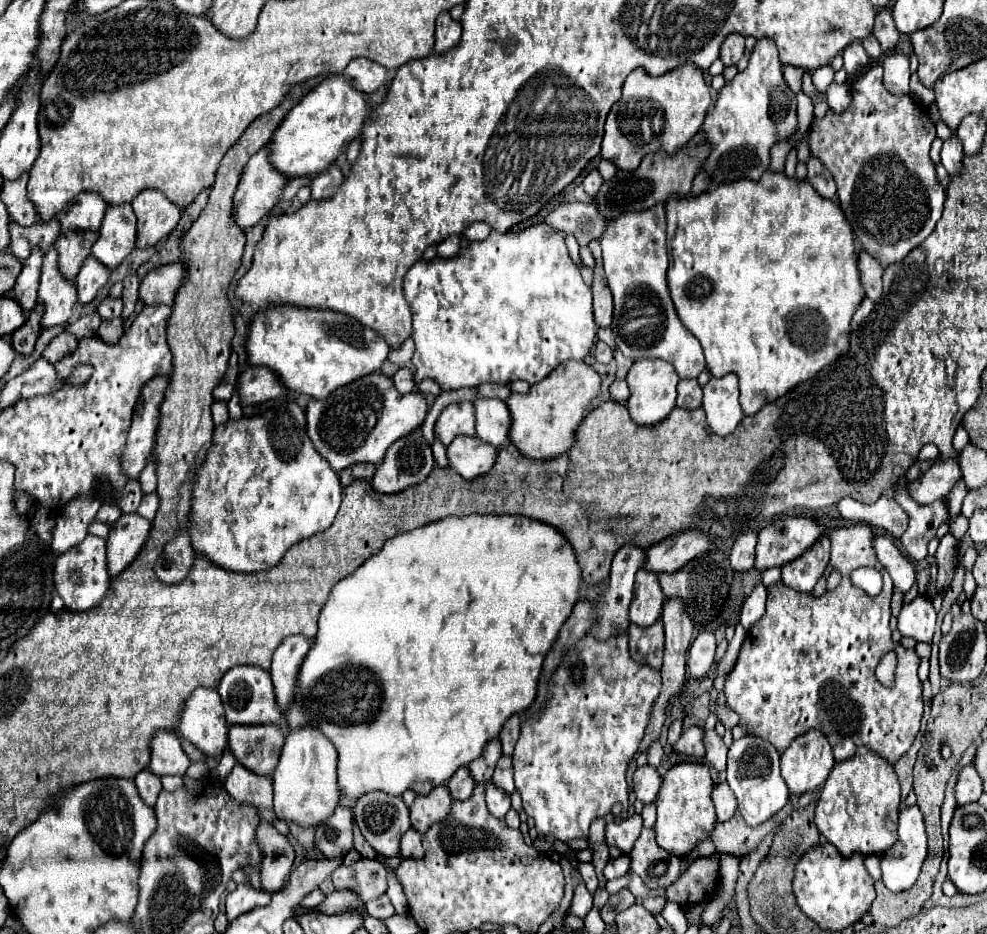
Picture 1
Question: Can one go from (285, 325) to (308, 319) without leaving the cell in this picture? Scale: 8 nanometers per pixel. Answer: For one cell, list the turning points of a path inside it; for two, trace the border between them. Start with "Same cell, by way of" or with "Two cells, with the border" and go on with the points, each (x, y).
Same cell, by way of (296, 320)

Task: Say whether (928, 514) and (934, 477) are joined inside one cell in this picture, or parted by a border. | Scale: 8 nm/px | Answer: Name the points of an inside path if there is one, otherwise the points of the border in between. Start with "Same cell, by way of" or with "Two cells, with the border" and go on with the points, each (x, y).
Two cells, with the border (905, 484), (905, 488), (910, 492), (910, 495), (920, 505), (929, 505), (937, 500), (946, 500)

